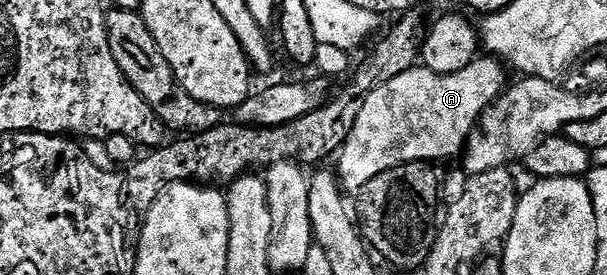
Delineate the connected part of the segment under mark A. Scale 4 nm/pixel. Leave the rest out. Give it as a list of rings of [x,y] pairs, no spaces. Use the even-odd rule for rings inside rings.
[[[480,56],[460,72],[437,74],[415,68],[372,90],[337,159],[341,185],[358,192],[376,176],[405,162],[433,163],[434,158],[461,155],[482,115],[498,101],[507,85],[502,69],[499,59]]]

